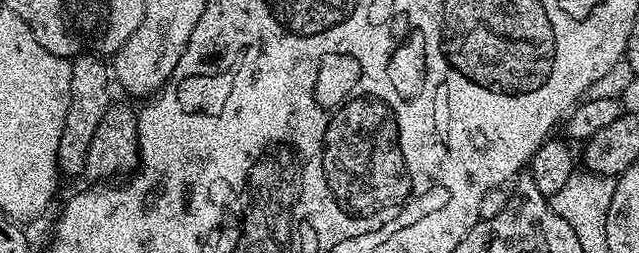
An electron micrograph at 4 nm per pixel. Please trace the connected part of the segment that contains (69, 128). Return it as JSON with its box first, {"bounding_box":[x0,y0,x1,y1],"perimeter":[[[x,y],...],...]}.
{"bounding_box":[56,54,110,176],"perimeter":[[[81,54],[71,61],[70,74],[70,106],[66,110],[66,122],[62,126],[62,139],[58,141],[56,166],[61,173],[68,176],[85,175],[86,154],[90,150],[90,142],[98,131],[98,122],[102,122],[102,114],[106,114],[110,103],[108,97],[108,80],[110,84],[110,68],[103,59],[95,54]]]}

